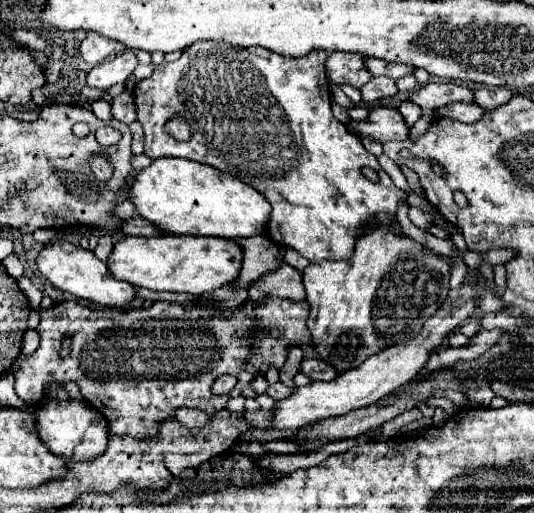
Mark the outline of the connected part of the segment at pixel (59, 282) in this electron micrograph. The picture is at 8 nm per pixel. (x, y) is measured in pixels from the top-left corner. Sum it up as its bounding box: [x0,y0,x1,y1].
[37,242,137,308]

